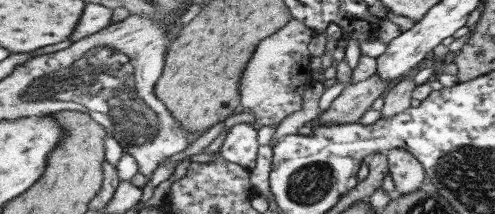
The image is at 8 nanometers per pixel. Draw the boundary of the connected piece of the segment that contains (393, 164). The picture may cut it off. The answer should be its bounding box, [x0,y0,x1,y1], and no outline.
[385,147,425,196]

